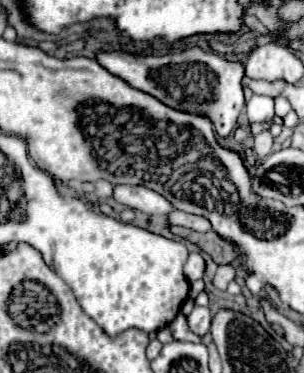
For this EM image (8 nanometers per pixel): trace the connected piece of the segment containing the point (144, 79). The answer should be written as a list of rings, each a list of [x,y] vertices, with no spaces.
[[[191,47],[181,53],[167,55],[131,55],[125,51],[95,51],[95,59],[109,73],[129,83],[133,89],[145,91],[165,103],[167,107],[183,113],[207,117],[213,123],[217,137],[225,139],[237,129],[237,117],[245,107],[243,77],[245,65],[229,61],[217,53],[207,53],[201,47]]]

